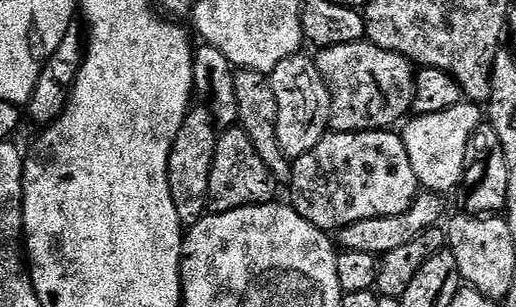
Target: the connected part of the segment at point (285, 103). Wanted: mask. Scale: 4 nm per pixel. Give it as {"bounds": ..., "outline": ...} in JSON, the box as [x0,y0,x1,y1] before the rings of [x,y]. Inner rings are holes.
{"bounds":[268,54,330,161],"outline":[[[299,54],[284,58],[284,62],[280,62],[280,66],[276,66],[276,70],[272,73],[269,73],[268,77],[271,82],[272,90],[275,91],[276,103],[279,106],[279,122],[276,125],[276,135],[279,138],[280,149],[282,149],[286,157],[289,157],[291,161],[299,160],[304,154],[308,154],[308,150],[312,150],[314,147],[316,147],[316,145],[318,145],[318,143],[321,142],[322,139],[324,139],[324,137],[328,135],[328,129],[330,128],[330,91],[324,82],[324,78],[320,74],[317,59],[310,57],[309,60],[309,58],[306,57],[306,54]]]}

